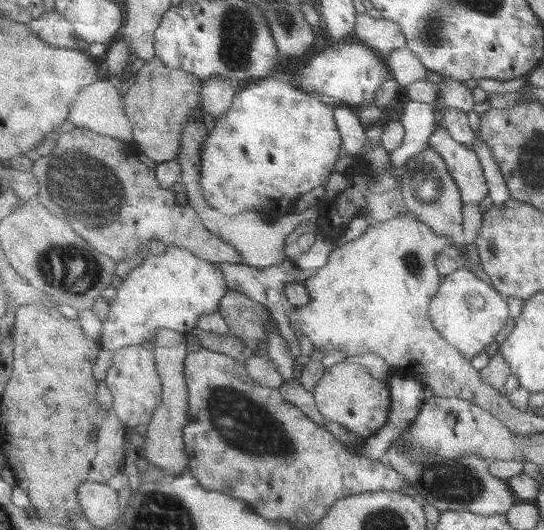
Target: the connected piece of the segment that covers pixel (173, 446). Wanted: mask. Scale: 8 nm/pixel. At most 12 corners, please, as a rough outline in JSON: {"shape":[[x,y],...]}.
{"shape":[[188,335],[153,341],[163,400],[147,425],[144,458],[166,476],[189,468]]}

